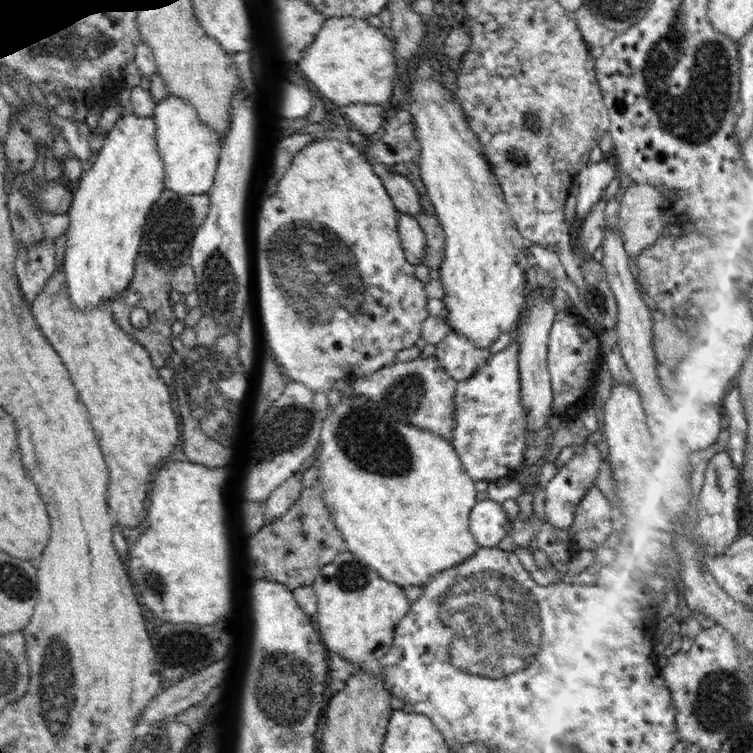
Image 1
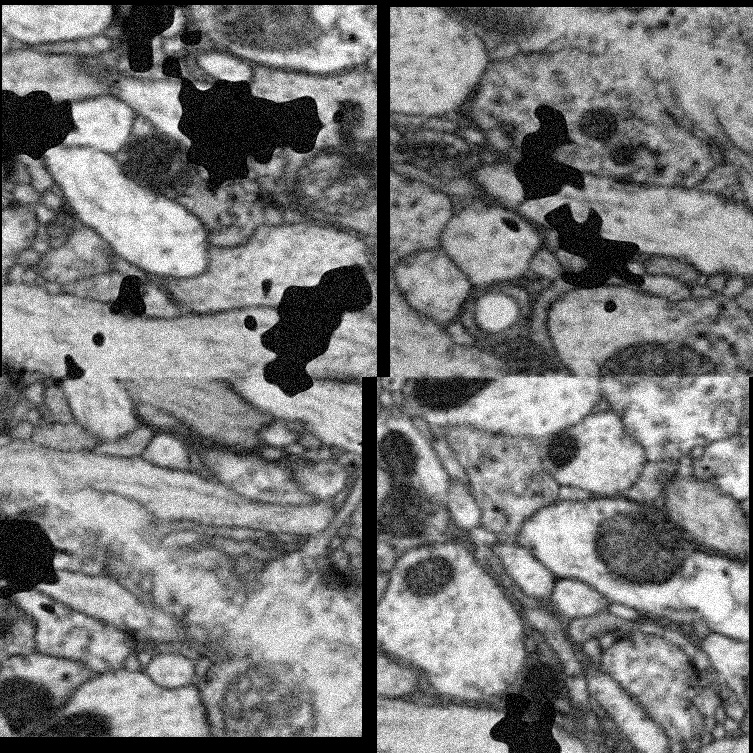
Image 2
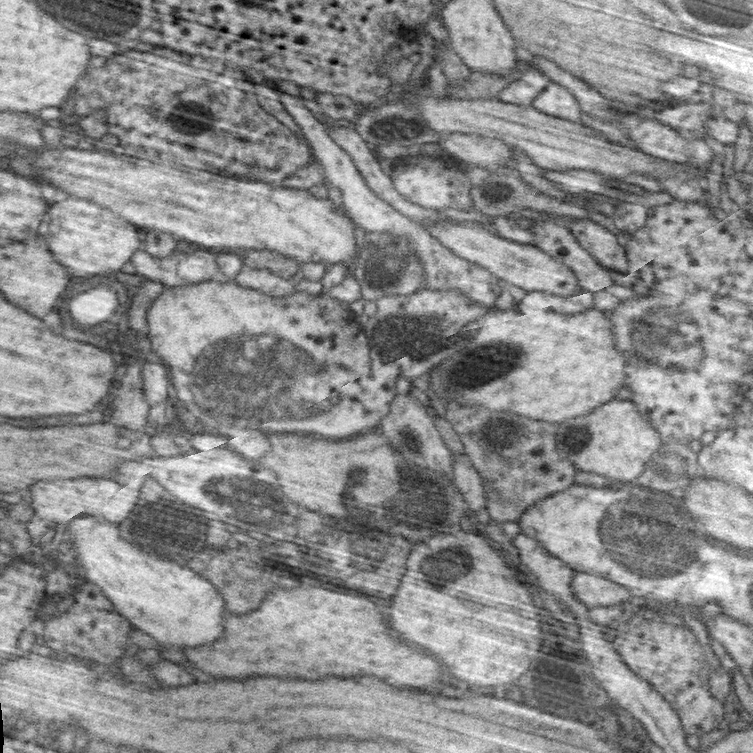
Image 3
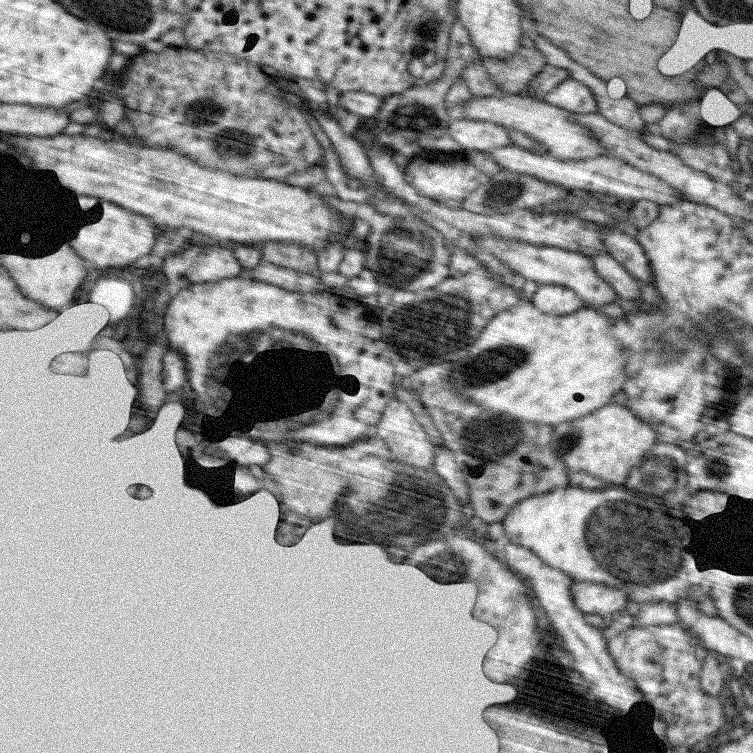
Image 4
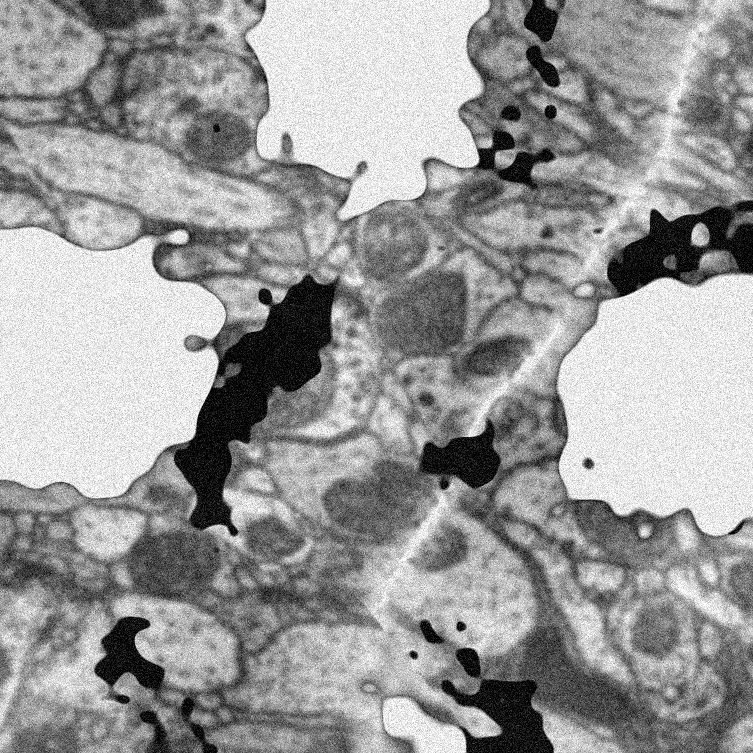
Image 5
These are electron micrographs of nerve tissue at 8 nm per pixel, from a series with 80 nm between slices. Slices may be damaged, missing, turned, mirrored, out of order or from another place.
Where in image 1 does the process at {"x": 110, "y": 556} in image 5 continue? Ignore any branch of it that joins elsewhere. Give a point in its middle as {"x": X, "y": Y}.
{"x": 188, "y": 149}

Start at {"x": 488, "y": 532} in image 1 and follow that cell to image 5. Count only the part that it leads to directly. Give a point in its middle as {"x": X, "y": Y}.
{"x": 540, "y": 290}

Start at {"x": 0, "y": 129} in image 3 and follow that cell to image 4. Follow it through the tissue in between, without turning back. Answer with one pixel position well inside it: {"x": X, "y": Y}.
{"x": 37, "y": 121}

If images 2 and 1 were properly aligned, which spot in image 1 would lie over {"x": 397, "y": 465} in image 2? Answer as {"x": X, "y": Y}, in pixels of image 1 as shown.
{"x": 275, "y": 434}

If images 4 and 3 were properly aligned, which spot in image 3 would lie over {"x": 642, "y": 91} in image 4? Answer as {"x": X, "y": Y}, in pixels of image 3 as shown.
{"x": 630, "y": 97}

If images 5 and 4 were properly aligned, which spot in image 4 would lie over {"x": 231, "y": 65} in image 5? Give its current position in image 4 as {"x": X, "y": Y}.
{"x": 247, "y": 72}

